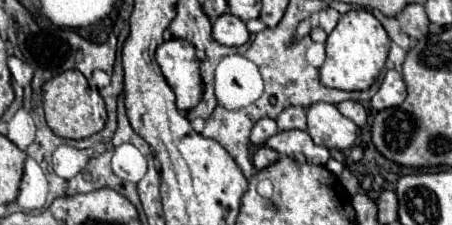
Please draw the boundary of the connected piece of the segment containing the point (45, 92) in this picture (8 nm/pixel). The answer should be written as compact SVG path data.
M72 69L64 71L42 85L42 107L48 127L64 139L84 139L102 131L107 120L104 100L99 91L88 87L86 77Z

